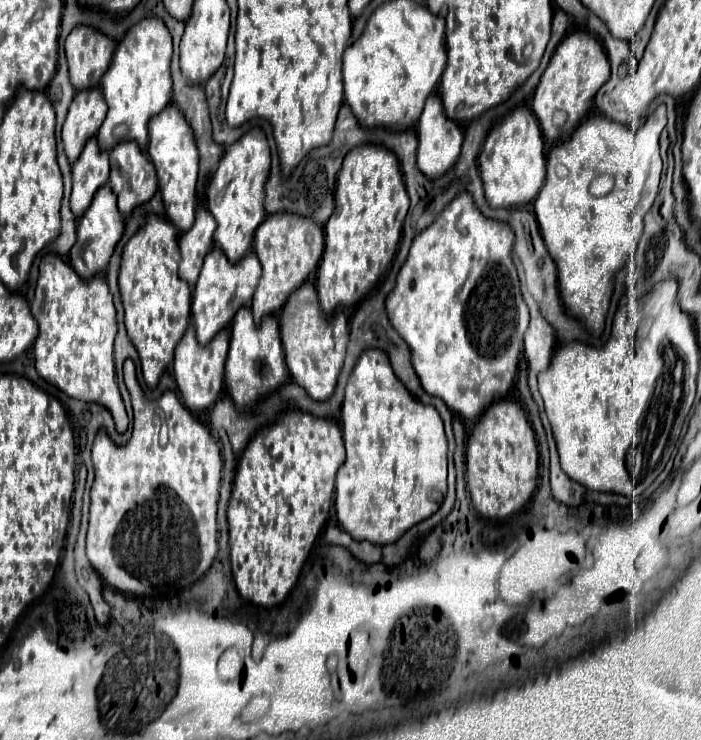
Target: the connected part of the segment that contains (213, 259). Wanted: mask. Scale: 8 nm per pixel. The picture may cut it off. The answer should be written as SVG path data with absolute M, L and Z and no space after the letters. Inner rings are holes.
M220 248L208 252L192 298L192 326L196 330L198 344L208 344L214 338L214 334L232 324L232 318L240 308L250 306L258 278L260 264L252 252L248 252L238 264L230 264Z

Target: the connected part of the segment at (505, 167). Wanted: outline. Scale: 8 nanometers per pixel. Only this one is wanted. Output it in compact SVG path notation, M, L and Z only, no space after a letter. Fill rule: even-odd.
M529 108L514 110L490 130L478 164L484 194L492 208L520 208L534 202L546 178L546 156L538 120Z

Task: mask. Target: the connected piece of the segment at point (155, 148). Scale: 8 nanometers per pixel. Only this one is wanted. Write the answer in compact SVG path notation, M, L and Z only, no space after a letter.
M170 104L162 116L154 116L150 120L150 152L148 152L156 174L158 184L166 208L166 216L180 230L188 232L194 224L196 214L196 178L198 178L198 150L194 148L194 136L190 136L190 128L182 124L182 116L178 116L178 108Z

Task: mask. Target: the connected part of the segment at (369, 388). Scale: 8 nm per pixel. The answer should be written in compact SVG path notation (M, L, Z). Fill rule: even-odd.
M366 350L362 352L358 364L354 366L350 378L348 378L348 386L346 386L346 396L344 396L344 404L342 404L342 438L344 438L344 448L346 448L346 462L342 464L342 468L338 470L338 476L335 481L334 506L336 508L336 518L340 527L346 530L354 540L362 542L368 540L370 544L378 544L378 546L386 546L396 542L404 532L408 532L412 526L420 524L422 520L430 518L434 512L438 512L440 504L430 500L430 492L438 490L440 494L446 494L446 464L448 464L448 442L446 442L446 434L444 434L444 424L442 418L438 414L438 410L430 404L424 404L420 400L416 400L414 396L410 396L410 392L406 392L404 384L394 376L388 356L382 350Z

